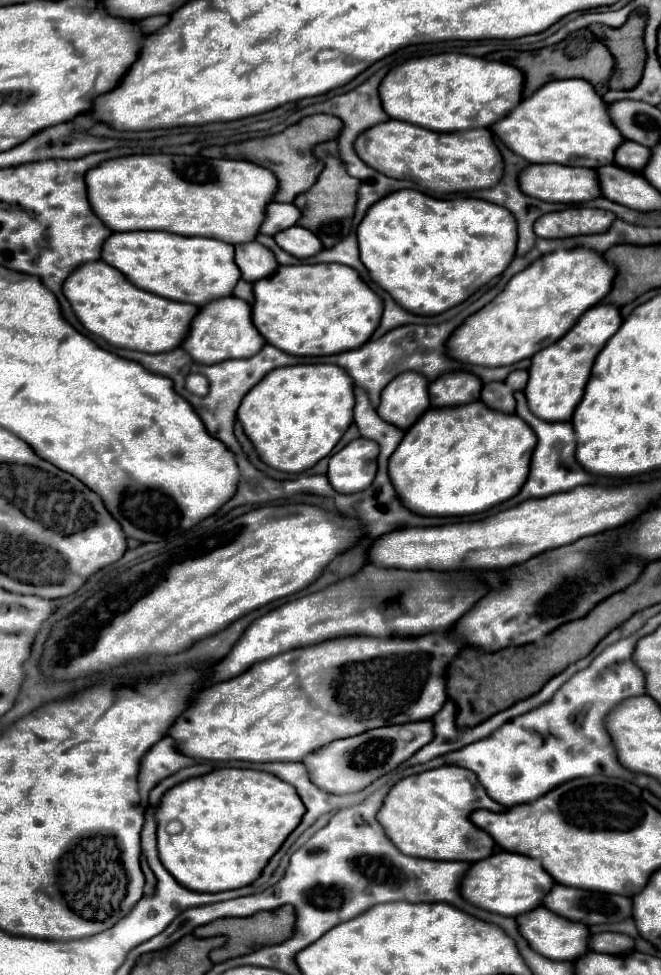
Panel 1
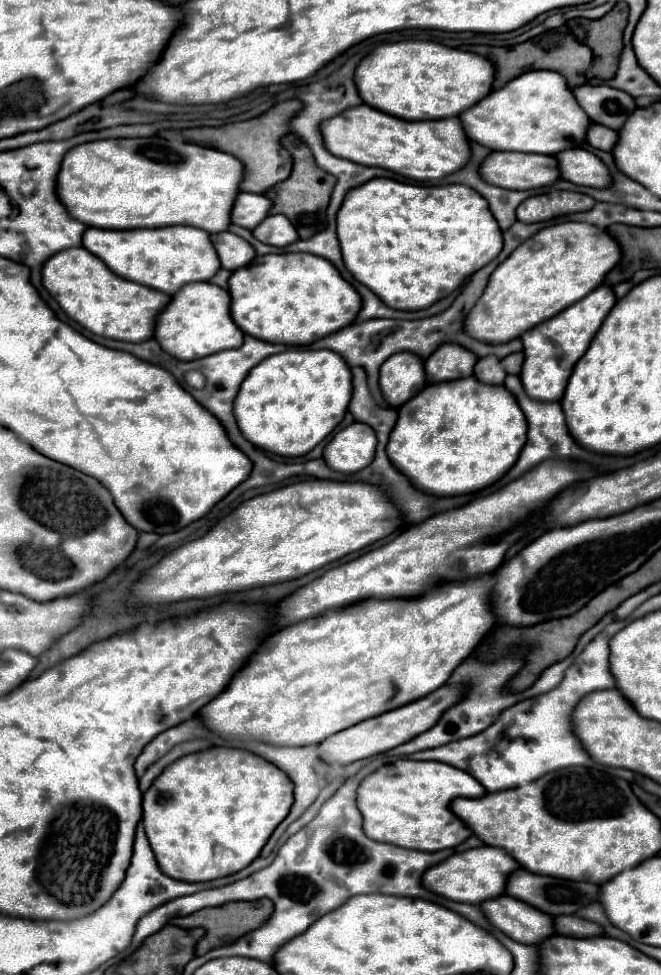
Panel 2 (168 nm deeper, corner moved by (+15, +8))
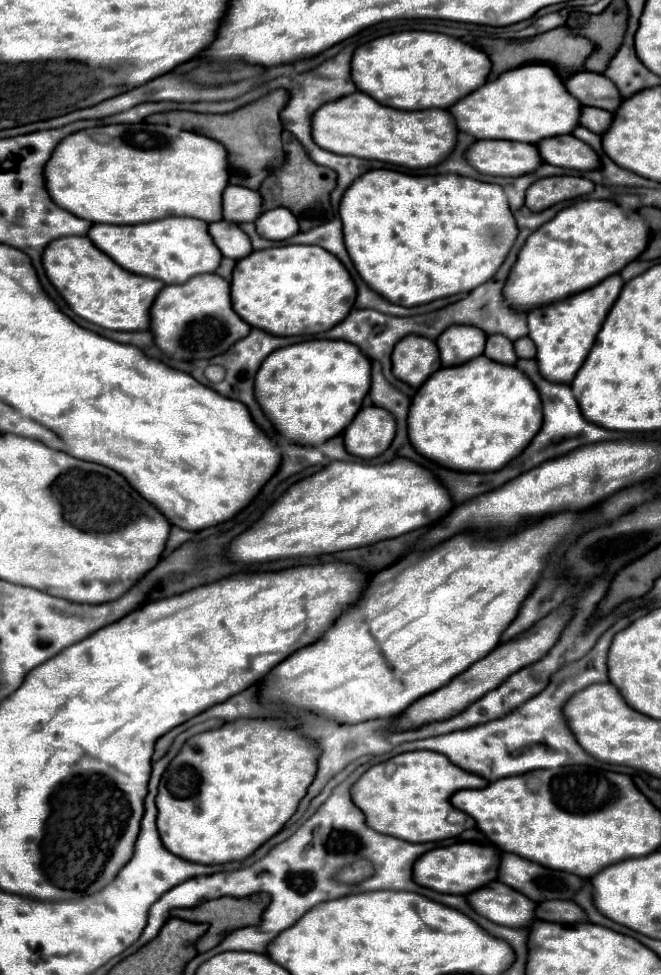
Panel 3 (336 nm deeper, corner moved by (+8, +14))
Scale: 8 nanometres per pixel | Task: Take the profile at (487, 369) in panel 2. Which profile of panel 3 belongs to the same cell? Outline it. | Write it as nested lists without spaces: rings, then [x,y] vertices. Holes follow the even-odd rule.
[[[492,334],[488,336],[488,342],[486,342],[486,350],[484,354],[496,362],[502,362],[502,364],[516,364],[518,356],[514,352],[514,346],[512,346],[512,340],[508,340],[506,336],[502,334]]]

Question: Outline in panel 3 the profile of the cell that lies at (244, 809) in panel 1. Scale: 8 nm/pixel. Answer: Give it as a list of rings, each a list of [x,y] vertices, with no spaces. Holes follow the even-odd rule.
[[[238,718],[216,730],[188,738],[164,770],[156,796],[158,832],[164,846],[190,862],[224,864],[248,858],[256,848],[280,832],[306,796],[320,758],[316,742],[300,734],[296,726],[296,720]]]

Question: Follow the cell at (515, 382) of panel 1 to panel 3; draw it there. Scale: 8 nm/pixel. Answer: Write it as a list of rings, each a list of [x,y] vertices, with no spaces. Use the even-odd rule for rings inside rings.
[[[528,336],[518,338],[514,342],[514,350],[516,350],[518,358],[534,358],[536,356],[536,346],[532,344],[532,340],[528,340]]]

